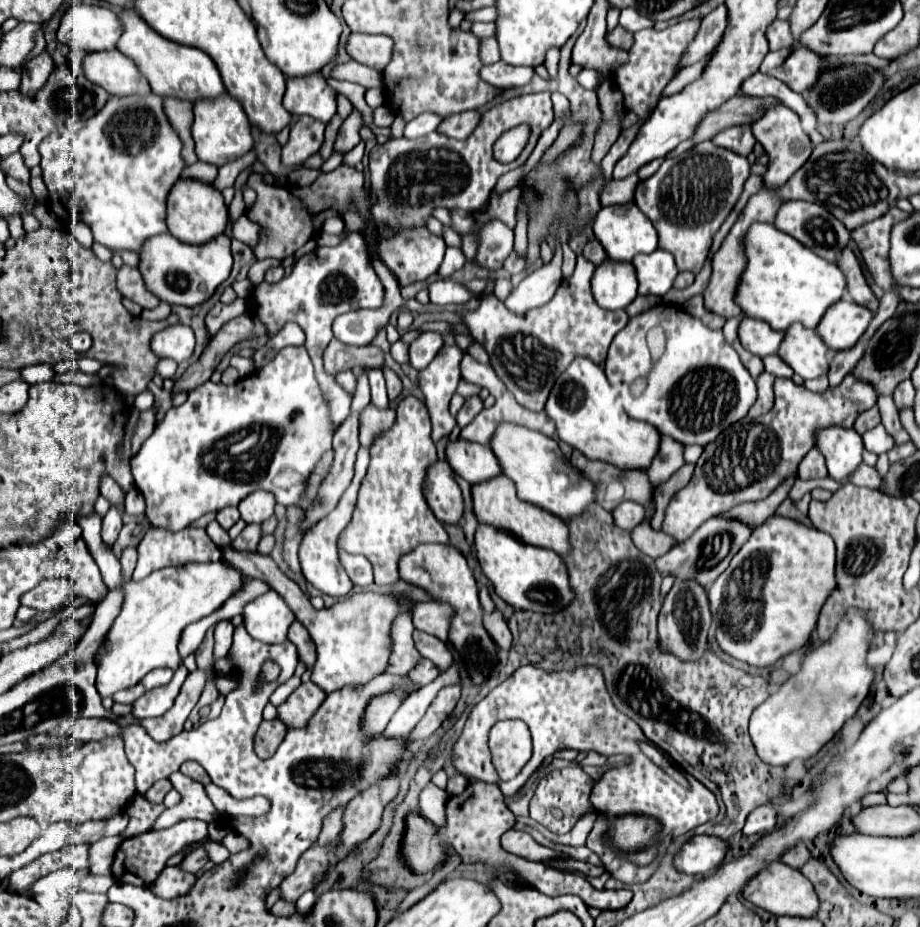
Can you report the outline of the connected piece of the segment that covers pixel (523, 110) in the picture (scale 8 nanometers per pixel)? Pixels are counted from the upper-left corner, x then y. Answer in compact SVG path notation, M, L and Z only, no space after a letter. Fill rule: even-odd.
M550 93L522 95L510 101L498 103L488 109L480 125L466 141L450 139L442 133L428 133L420 139L390 139L384 145L376 145L370 151L370 189L376 195L376 203L372 205L372 219L382 235L382 239L392 239L396 231L426 227L426 219L432 217L432 211L438 207L444 209L462 209L468 213L480 211L498 181L500 175L510 169L520 167L536 147L540 133L554 121ZM520 123L528 123L532 127L532 135L520 157L508 165L498 163L492 157L494 141L506 131Z

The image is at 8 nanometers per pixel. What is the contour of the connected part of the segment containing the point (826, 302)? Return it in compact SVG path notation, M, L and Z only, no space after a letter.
M754 223L746 235L746 273L736 291L736 303L746 317L762 319L776 331L786 331L792 323L816 329L830 305L846 293L846 277L838 265L820 259L800 241L768 223Z

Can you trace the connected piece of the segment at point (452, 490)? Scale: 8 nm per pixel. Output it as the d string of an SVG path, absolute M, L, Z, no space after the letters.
M438 461L424 479L424 495L440 523L464 523L464 497L446 461Z

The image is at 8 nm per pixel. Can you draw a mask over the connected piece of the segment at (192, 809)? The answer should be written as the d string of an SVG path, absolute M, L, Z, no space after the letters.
M180 771L172 773L168 779L172 781L172 787L182 793L182 801L180 801L180 805L164 811L160 815L160 819L156 819L156 823L152 825L154 831L168 829L184 819L202 819L202 821L210 823L218 817L218 811L216 811L216 807L212 807L212 801L208 799L202 783L186 777Z

